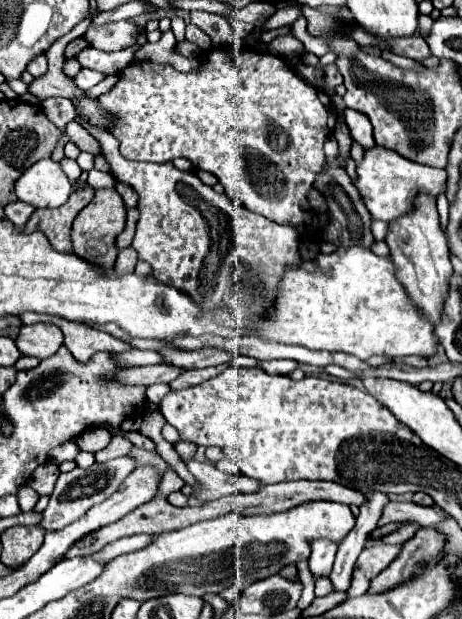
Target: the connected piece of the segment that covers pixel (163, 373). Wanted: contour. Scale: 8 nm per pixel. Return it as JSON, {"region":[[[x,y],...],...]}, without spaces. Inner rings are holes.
{"region":[[[147,365],[147,367],[135,367],[117,373],[117,379],[129,383],[129,385],[153,385],[153,383],[171,383],[177,379],[185,369],[175,365]]]}

